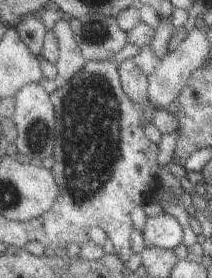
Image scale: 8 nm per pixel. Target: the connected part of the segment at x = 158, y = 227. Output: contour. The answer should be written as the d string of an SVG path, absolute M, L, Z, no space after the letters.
M167 212L148 217L142 230L145 247L174 249L183 242L183 226Z

